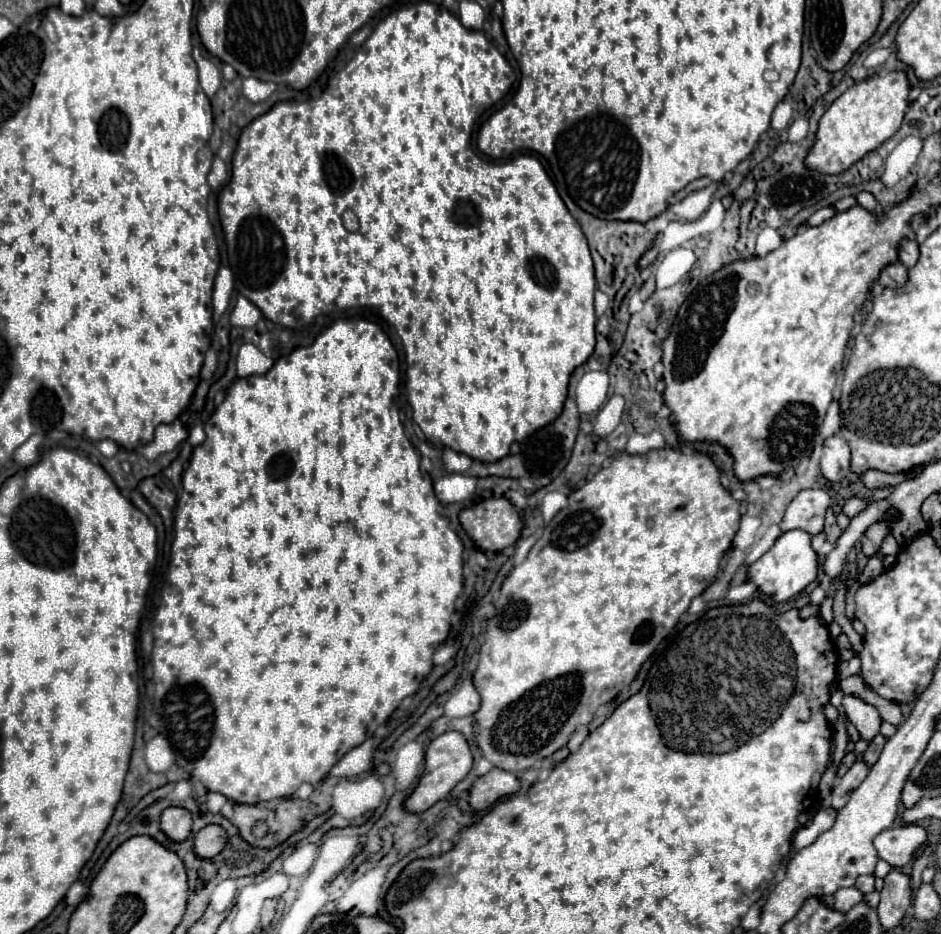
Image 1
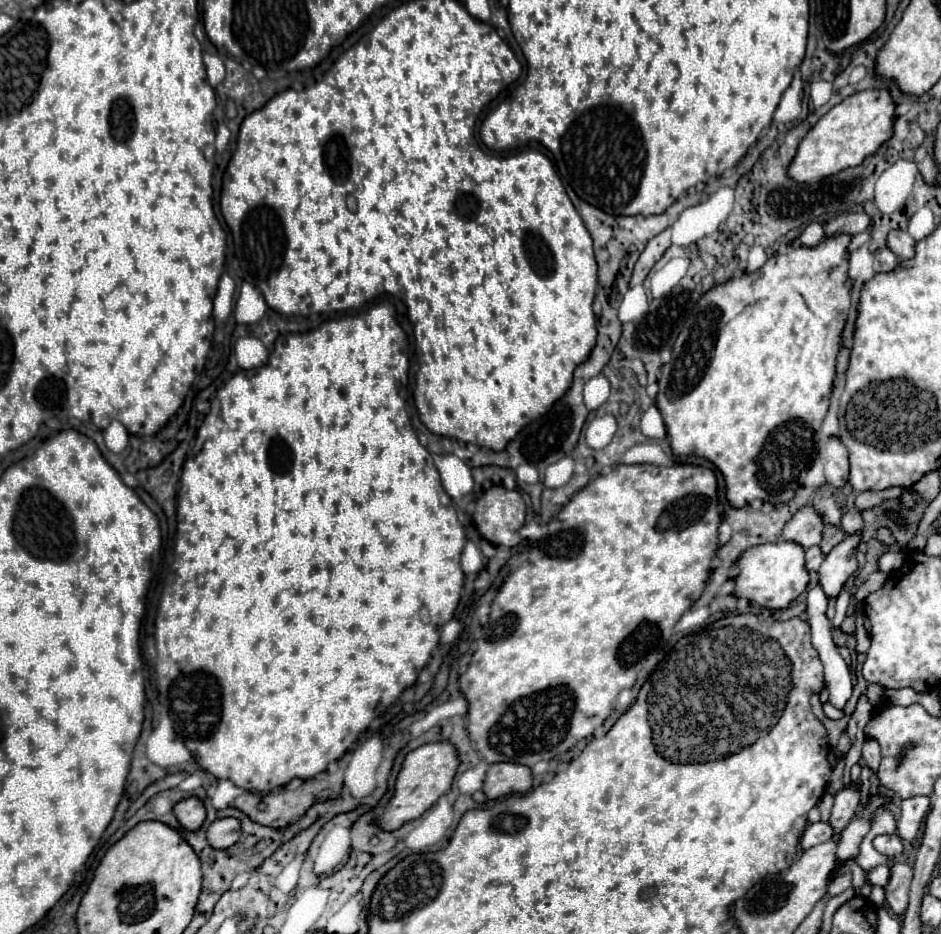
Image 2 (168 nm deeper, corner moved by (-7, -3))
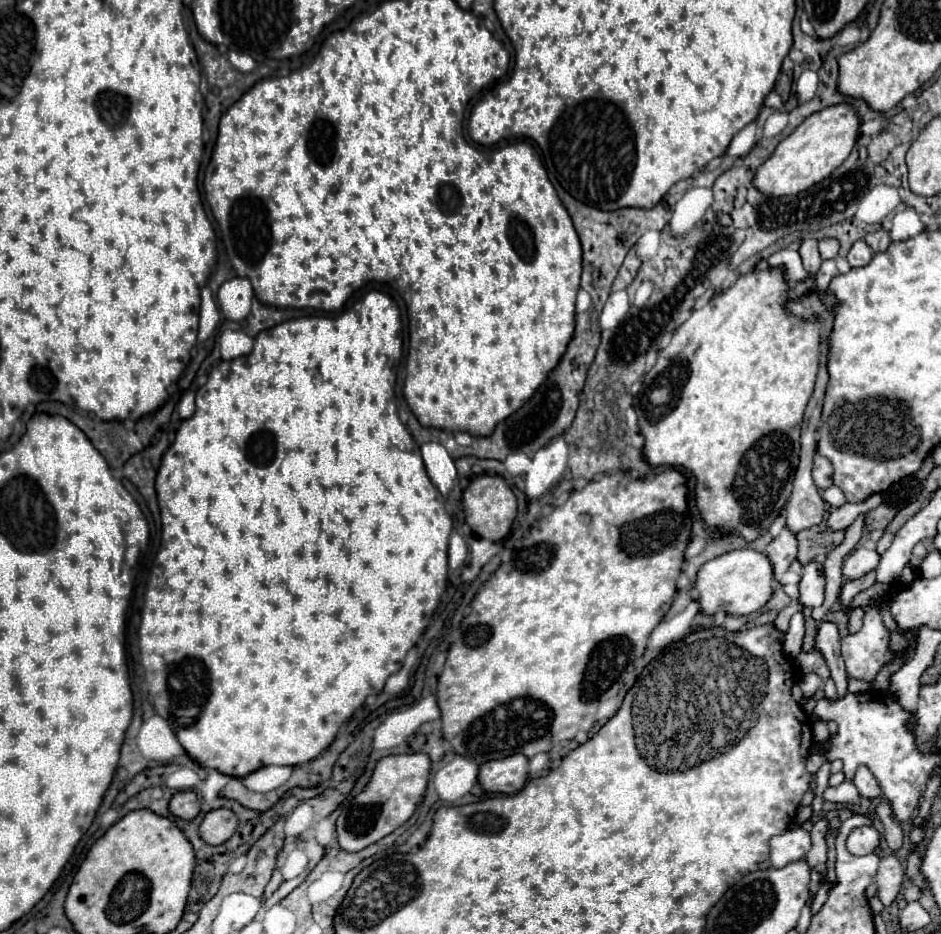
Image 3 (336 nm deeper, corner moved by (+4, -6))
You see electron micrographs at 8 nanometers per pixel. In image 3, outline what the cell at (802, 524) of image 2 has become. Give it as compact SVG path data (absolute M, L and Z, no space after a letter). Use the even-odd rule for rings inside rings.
M786 527L782 529L780 537L774 539L768 547L766 547L766 557L772 563L772 571L774 571L774 579L780 581L784 571L790 567L790 563L796 559L796 551L798 551L798 541L796 535L790 533Z

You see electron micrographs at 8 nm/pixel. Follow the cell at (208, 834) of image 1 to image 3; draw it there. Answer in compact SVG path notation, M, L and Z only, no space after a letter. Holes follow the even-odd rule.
M220 807L204 815L204 821L200 825L200 837L208 845L220 845L232 837L236 827L238 827L236 813L232 809Z

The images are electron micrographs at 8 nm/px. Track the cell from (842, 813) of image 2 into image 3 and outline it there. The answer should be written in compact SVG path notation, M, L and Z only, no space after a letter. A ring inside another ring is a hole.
M824 813L820 817L818 823L814 823L814 829L812 829L812 849L810 853L806 855L806 861L810 867L814 867L816 871L820 871L822 875L826 873L826 843L824 843L824 835L826 835L826 829L828 829L828 823L824 819Z

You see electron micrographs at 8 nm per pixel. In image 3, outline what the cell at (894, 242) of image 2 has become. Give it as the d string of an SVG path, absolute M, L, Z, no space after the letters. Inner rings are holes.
M874 231L874 233L868 233L866 237L864 237L864 241L868 243L868 247L872 249L872 251L884 251L888 245L890 245L890 235L888 235L888 231Z

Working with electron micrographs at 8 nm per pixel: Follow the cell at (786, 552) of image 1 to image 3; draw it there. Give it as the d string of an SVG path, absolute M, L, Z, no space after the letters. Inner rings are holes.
M736 549L702 565L696 573L694 591L696 603L700 605L700 613L704 615L714 615L720 609L724 609L724 613L728 615L748 615L766 605L772 595L772 585L774 573L768 557L754 549Z

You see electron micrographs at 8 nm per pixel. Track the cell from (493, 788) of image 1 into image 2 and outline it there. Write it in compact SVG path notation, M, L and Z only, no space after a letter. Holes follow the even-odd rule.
M491 764L485 776L483 792L487 800L497 800L509 794L525 794L533 786L533 776L527 766L517 764Z

